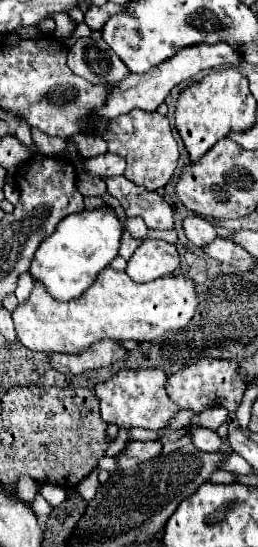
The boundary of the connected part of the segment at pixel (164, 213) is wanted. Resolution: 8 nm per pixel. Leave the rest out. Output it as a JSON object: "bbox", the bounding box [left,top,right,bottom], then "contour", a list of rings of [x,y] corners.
{"bbox":[108,177,174,229],"contour":[[[108,177],[108,193],[116,197],[128,217],[142,217],[148,229],[172,229],[174,209],[158,195],[140,189],[126,177]]]}

